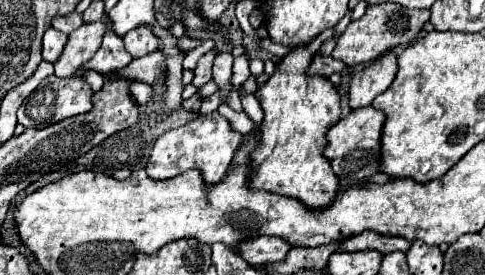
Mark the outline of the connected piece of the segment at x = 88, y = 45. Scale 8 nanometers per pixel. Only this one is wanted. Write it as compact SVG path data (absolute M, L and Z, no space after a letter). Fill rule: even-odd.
M103 17L99 23L81 25L71 33L61 57L55 61L57 77L73 77L95 55L95 51L101 45L105 21L107 17Z

